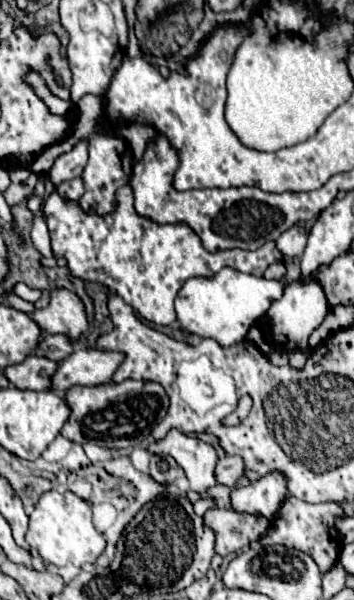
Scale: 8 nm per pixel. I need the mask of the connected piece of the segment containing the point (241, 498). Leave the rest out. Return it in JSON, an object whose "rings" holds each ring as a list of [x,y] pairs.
{"rings":[[[268,474],[258,482],[234,488],[230,494],[232,510],[242,514],[262,514],[268,520],[278,512],[286,496],[286,480],[282,474]]]}

